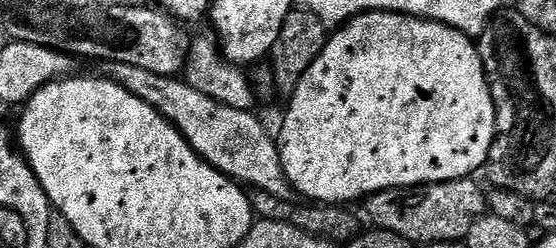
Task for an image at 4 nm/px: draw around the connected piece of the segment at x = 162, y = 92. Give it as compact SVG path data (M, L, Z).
M112 63L107 70L110 78L116 83L161 112L210 167L228 175L244 188L256 187L283 203L290 201L293 188L283 172L279 144L273 138L272 132L270 135L269 132L263 131L263 123L255 113L229 109L229 105L221 105L221 101L213 101L213 97L197 93L197 89L173 75L150 73L124 63Z

